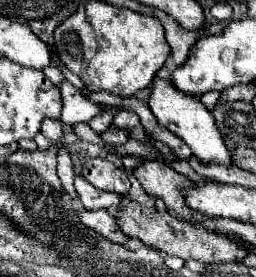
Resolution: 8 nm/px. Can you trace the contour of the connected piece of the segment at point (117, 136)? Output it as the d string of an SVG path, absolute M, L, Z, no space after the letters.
M111 126L111 128L107 128L107 130L101 134L101 140L103 140L105 144L109 144L109 146L119 146L119 144L127 142L129 136L127 136L127 130L117 128L117 126Z

